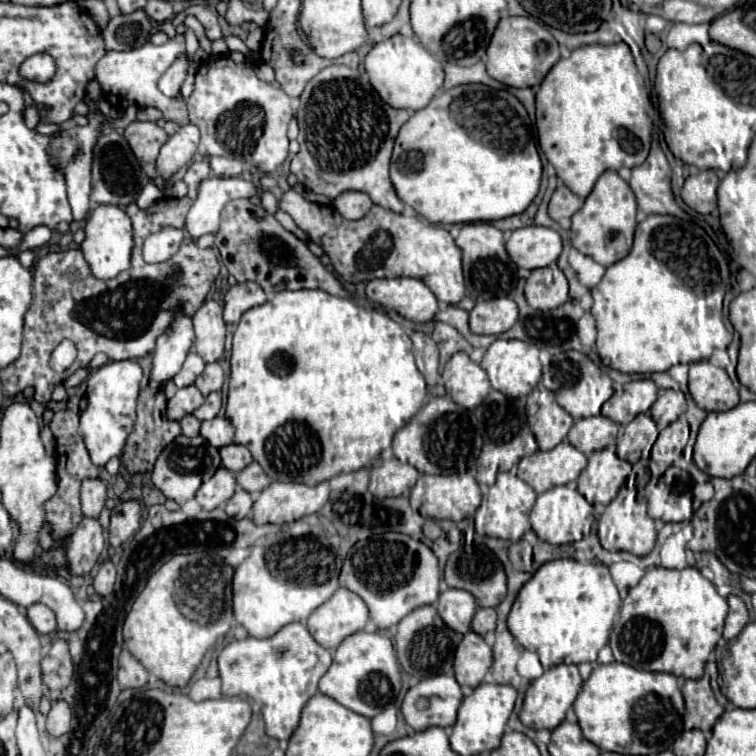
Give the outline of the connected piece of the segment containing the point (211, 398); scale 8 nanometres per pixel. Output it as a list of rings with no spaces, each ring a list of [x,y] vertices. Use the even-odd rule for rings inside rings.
[[[212,392],[212,394],[206,396],[206,402],[204,402],[200,408],[196,408],[194,416],[196,416],[198,420],[212,420],[212,418],[220,412],[220,406],[222,406],[220,392]]]

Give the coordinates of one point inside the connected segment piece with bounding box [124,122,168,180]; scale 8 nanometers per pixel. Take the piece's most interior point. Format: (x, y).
(145, 138)

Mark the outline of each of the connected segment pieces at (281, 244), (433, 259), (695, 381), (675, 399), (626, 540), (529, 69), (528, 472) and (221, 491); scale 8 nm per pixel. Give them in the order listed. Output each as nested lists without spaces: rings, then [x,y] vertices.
[[[234,200],[226,204],[214,246],[220,252],[222,264],[238,282],[256,282],[268,294],[268,298],[282,290],[300,288],[318,288],[334,296],[352,298],[340,280],[308,250],[306,242],[284,230],[274,216],[250,200]]]
[[[296,190],[284,192],[280,210],[288,212],[298,228],[302,228],[312,242],[320,244],[330,256],[334,270],[352,284],[374,278],[410,276],[422,280],[438,298],[438,302],[458,304],[464,298],[464,276],[460,264],[460,248],[442,226],[420,220],[418,216],[404,216],[392,210],[372,206],[372,212],[360,220],[344,220],[334,206],[322,206],[306,200]]]
[[[708,360],[690,364],[688,388],[694,402],[706,412],[730,410],[738,404],[738,390],[726,370],[710,364]]]
[[[666,390],[650,408],[650,416],[654,418],[658,430],[664,430],[684,412],[686,412],[686,398],[680,390]]]
[[[622,486],[618,496],[606,506],[604,514],[598,520],[597,534],[604,550],[626,550],[636,556],[646,556],[652,552],[656,544],[656,528],[654,520],[648,518],[646,514],[646,502],[638,500],[636,492],[630,490],[628,486]]]
[[[504,16],[500,18],[496,32],[492,34],[492,40],[488,44],[488,60],[486,60],[486,70],[488,74],[514,88],[528,88],[528,86],[538,86],[552,64],[560,60],[560,48],[554,36],[538,24],[538,20],[530,16]]]
[[[560,442],[556,448],[552,448],[548,452],[538,450],[532,456],[522,458],[520,466],[518,466],[518,478],[524,480],[526,484],[530,484],[538,494],[542,494],[554,486],[576,480],[580,476],[580,472],[584,470],[584,466],[586,466],[586,456],[580,450],[576,450],[570,442]]]
[[[220,466],[216,474],[198,488],[196,500],[204,510],[214,510],[222,506],[226,500],[230,500],[234,490],[236,490],[234,474],[228,472],[224,466]]]

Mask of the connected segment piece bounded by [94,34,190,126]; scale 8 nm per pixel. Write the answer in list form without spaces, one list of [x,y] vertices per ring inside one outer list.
[[[176,34],[172,40],[168,40],[162,46],[154,46],[152,42],[128,50],[128,52],[106,52],[104,58],[100,58],[96,62],[96,80],[100,82],[100,88],[106,96],[106,100],[116,108],[116,110],[126,110],[128,106],[138,106],[138,108],[158,108],[164,116],[164,120],[176,122],[178,126],[188,124],[188,110],[186,110],[186,102],[184,98],[166,98],[160,90],[158,90],[158,80],[160,76],[166,72],[166,68],[172,64],[172,60],[176,60],[176,56],[180,56],[184,52],[184,36]]]

